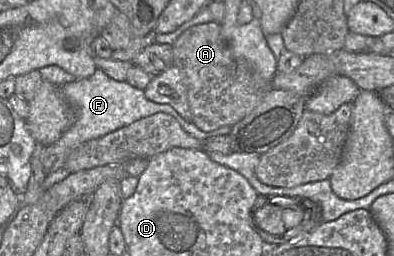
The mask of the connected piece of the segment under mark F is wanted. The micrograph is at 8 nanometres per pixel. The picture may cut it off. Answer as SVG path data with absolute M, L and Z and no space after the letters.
M98 68L89 78L77 79L74 82L65 83L59 88L66 100L74 107L77 118L74 124L55 143L47 144L47 146L54 144L53 155L55 155L55 162L51 167L52 171L63 169L69 153L81 143L103 137L139 119L159 112L173 116L187 133L199 140L229 135L232 128L231 126L222 126L214 131L202 131L193 122L186 121L170 105L158 104L148 100L144 90L135 88L126 81L117 81Z

